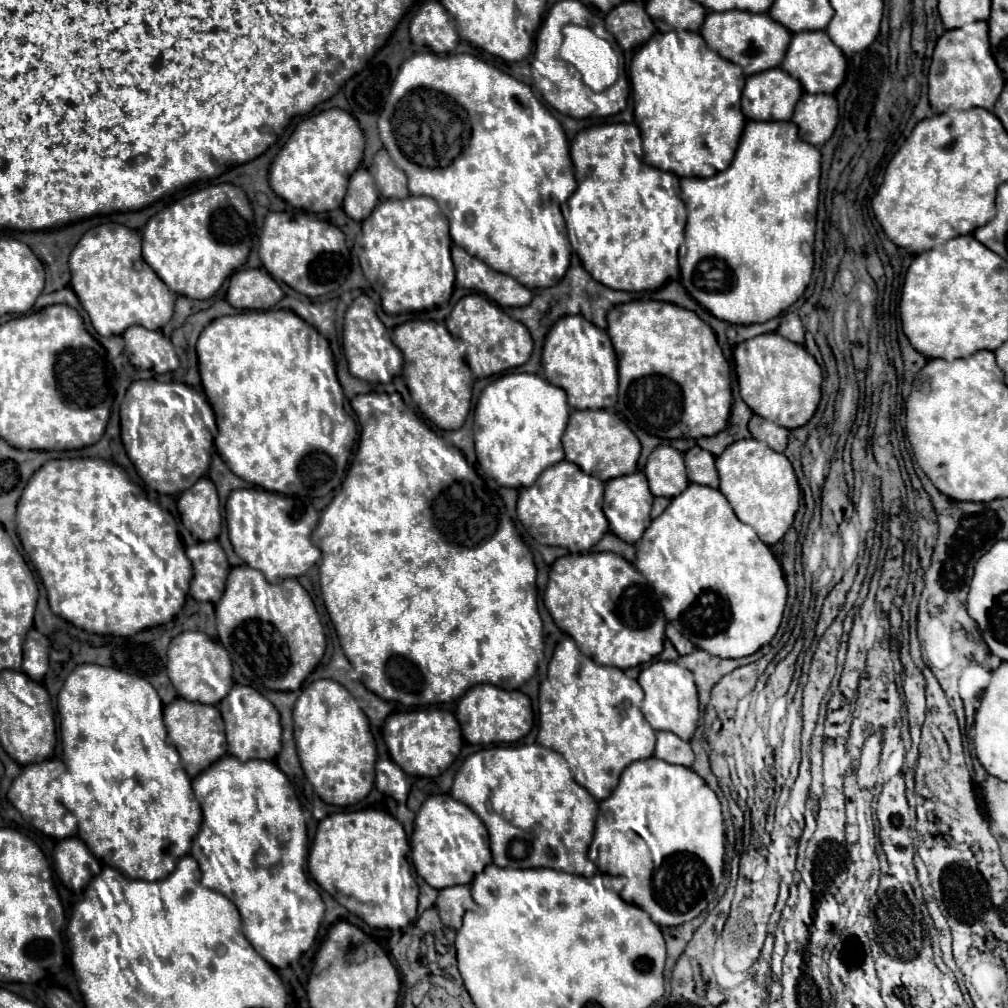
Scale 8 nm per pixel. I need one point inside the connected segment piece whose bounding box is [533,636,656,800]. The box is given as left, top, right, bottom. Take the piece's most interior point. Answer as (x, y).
(589, 713)

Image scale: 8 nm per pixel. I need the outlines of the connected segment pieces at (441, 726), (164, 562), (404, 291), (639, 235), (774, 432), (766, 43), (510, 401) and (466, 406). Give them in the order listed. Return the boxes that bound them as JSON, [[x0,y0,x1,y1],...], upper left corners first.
[[384,707,462,778],[16,458,193,636],[362,196,454,314],[561,123,687,292],[748,414,790,452],[700,10,792,76],[474,372,570,488],[392,320,474,430]]

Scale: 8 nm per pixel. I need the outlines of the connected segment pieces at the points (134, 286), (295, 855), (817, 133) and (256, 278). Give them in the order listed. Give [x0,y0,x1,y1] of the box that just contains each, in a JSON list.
[[70,224,176,336],[192,754,324,968],[792,94,838,146],[226,268,284,310]]

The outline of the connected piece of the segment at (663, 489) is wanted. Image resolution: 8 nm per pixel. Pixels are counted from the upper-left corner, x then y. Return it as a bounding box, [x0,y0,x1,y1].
[648,446,688,498]

